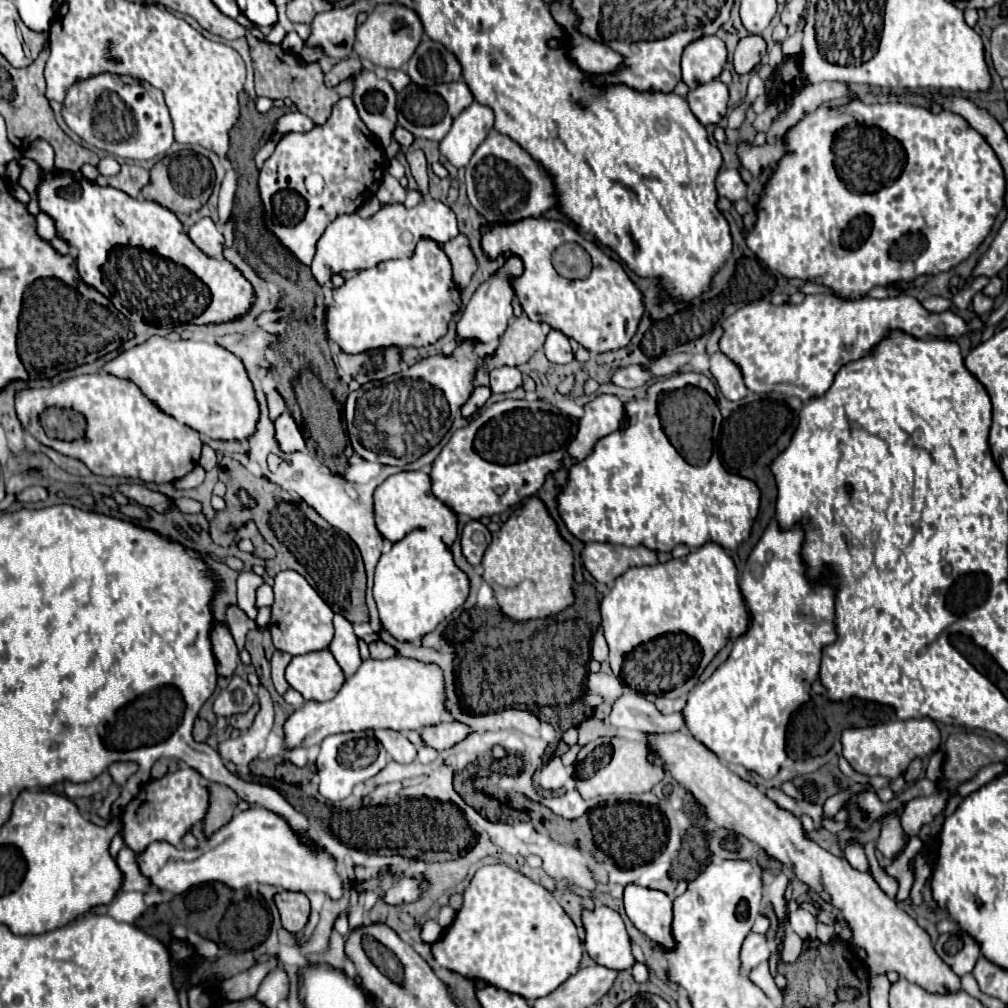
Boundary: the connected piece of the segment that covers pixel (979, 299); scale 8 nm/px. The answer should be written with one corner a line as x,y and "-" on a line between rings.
978,292
972,299
972,305
974,312
978,316
981,316
992,309
994,300
988,296
983,295
981,292

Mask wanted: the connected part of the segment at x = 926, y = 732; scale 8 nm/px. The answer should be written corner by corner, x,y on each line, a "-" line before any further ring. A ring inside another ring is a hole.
907,719
907,721
891,721
873,727
857,727
845,729
841,733
843,757
849,765
863,775
885,775
899,777
913,759
925,759
941,747
941,733
933,719

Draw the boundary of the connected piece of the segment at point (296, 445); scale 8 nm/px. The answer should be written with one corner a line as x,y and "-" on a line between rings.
283,413
275,421
275,439
279,443
279,449
283,449
283,453
295,453
305,449
303,435
289,413

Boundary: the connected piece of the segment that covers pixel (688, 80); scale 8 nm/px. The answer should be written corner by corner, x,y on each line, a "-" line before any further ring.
711,35
689,43
683,51
683,63
681,63
685,85
689,89
695,89
703,83
717,79
725,61
727,61
727,49
719,37

